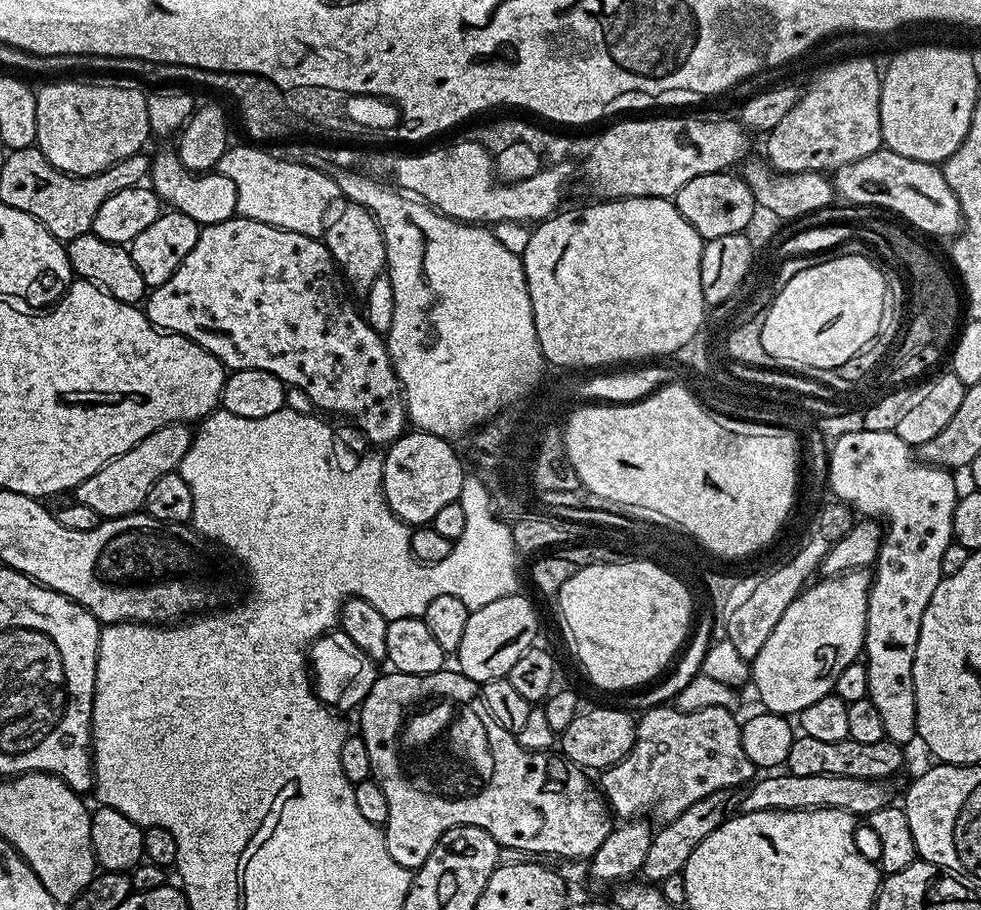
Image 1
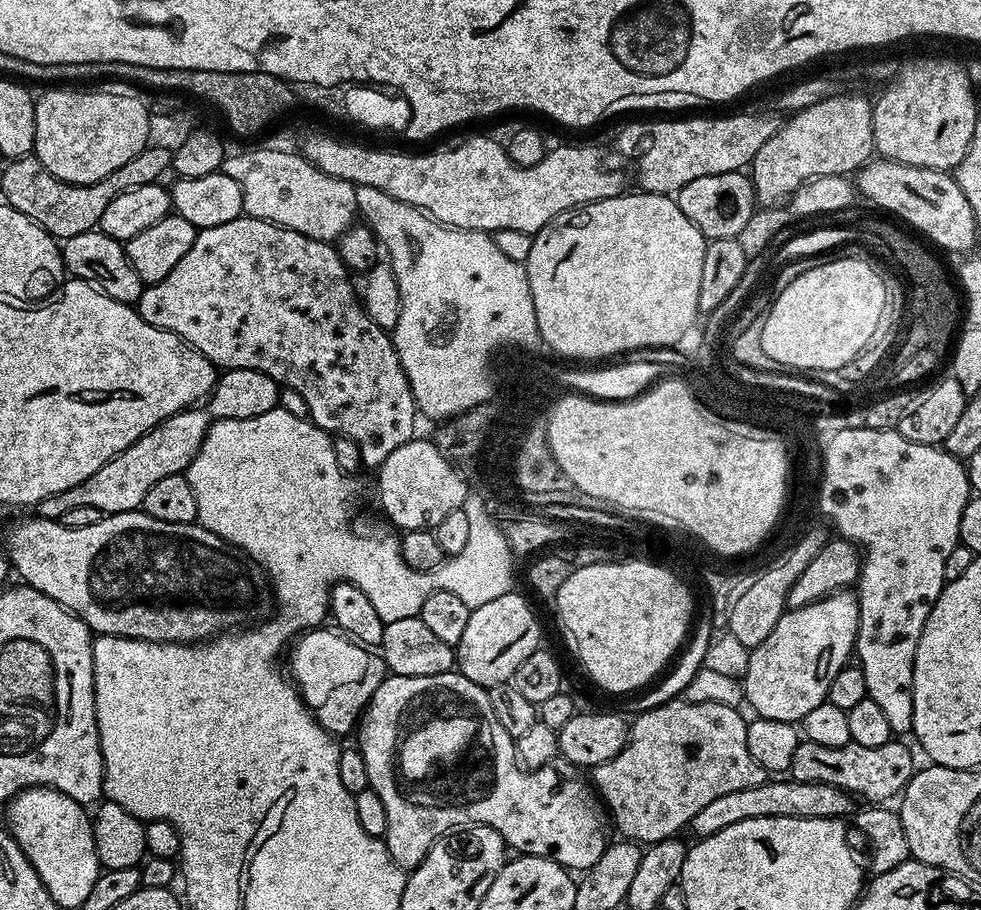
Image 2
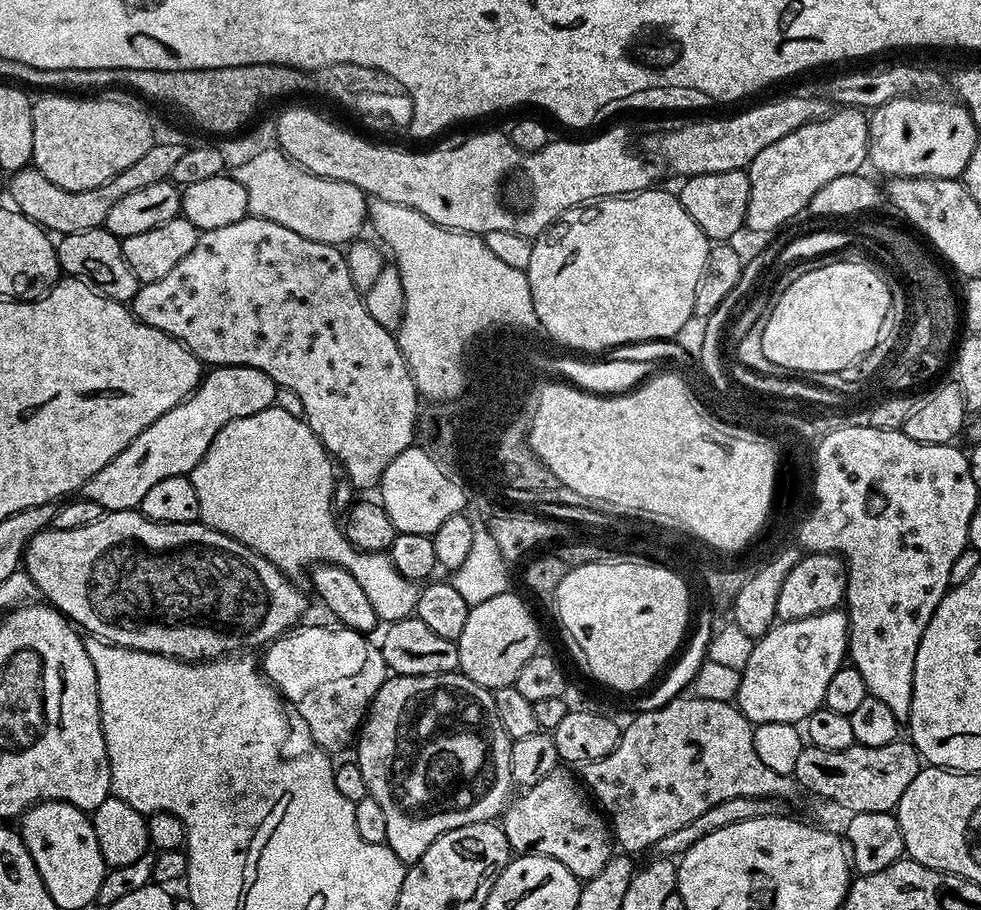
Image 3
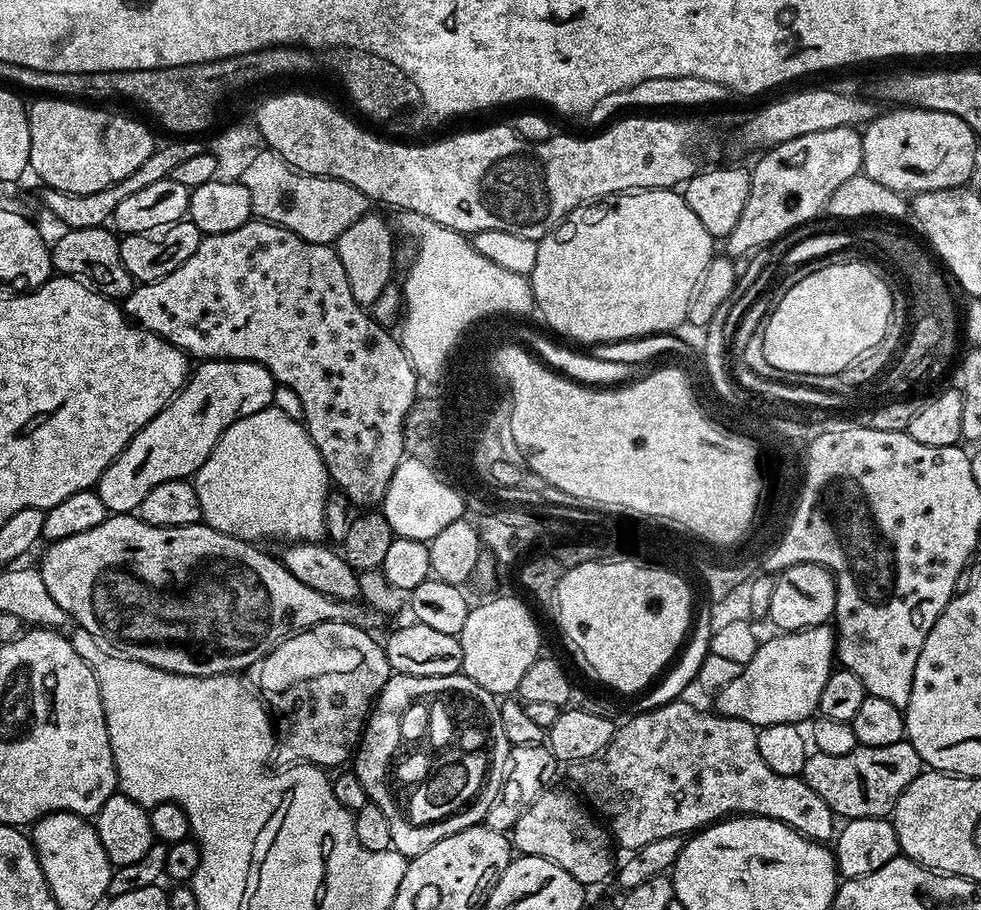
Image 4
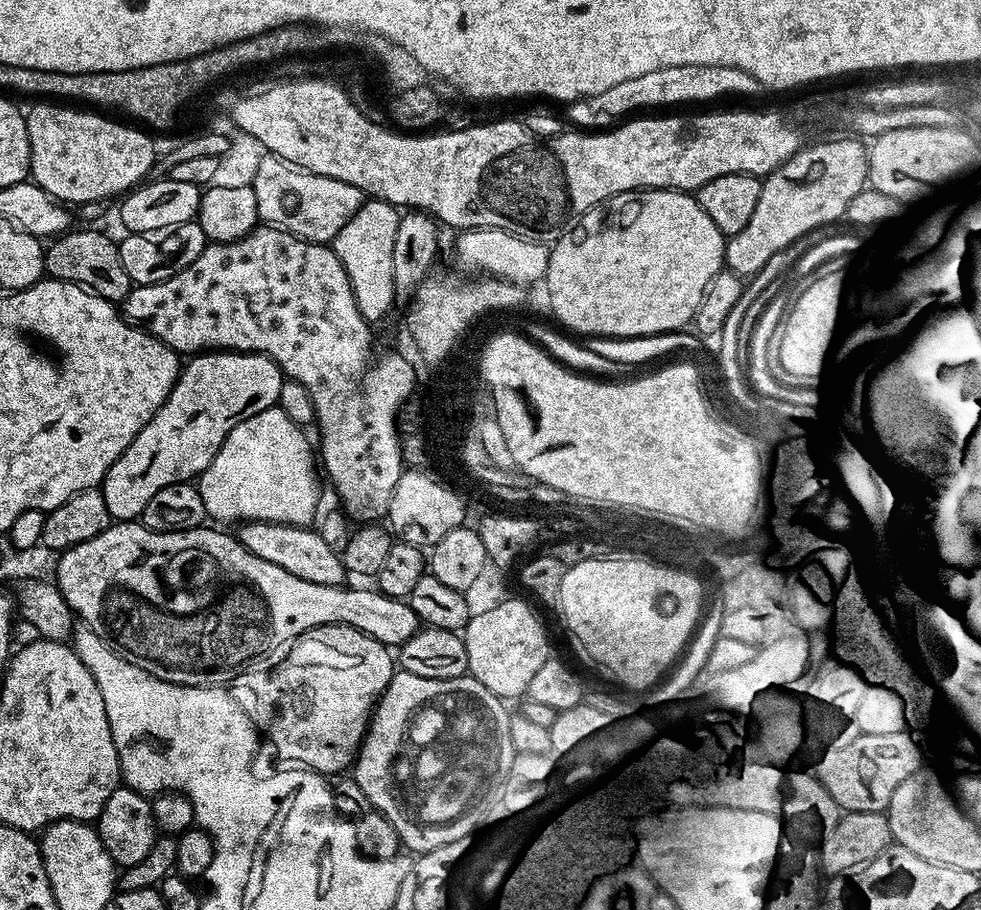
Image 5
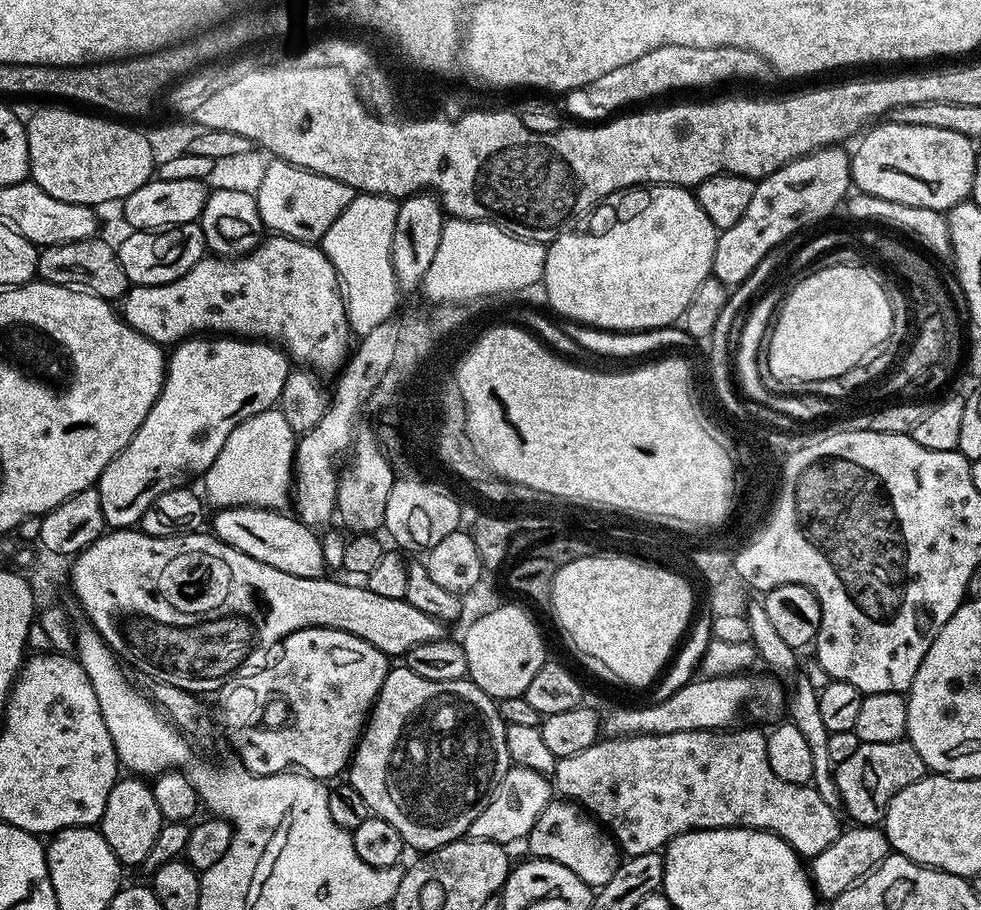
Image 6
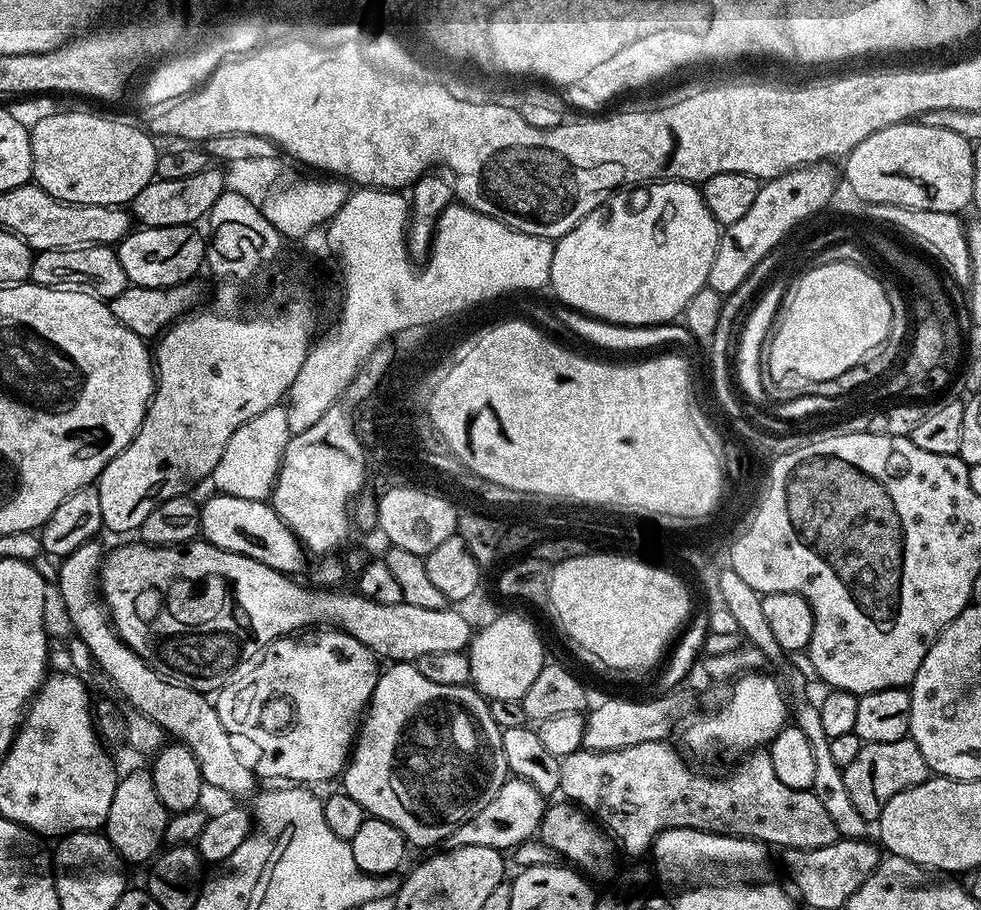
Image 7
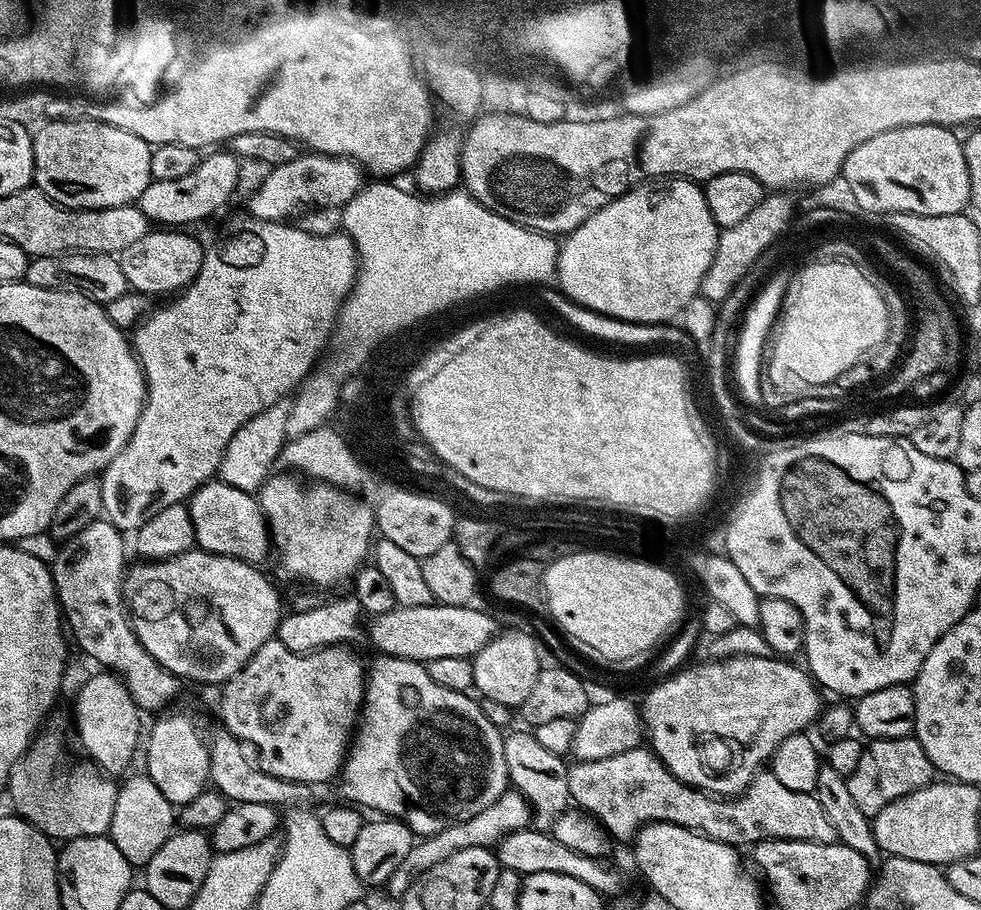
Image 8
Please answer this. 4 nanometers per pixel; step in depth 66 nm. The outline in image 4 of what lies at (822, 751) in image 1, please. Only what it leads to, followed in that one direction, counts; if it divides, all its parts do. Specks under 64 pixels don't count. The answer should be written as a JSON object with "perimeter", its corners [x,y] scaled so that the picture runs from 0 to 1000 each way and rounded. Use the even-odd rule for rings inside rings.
{"perimeter":[[[925,812],[911,815],[907,820],[882,822],[874,820],[866,829],[838,829],[829,825],[822,833],[818,855],[846,886],[853,898],[861,902],[875,899],[904,898],[913,887],[915,877],[936,855],[940,847],[940,836],[936,824]]]}

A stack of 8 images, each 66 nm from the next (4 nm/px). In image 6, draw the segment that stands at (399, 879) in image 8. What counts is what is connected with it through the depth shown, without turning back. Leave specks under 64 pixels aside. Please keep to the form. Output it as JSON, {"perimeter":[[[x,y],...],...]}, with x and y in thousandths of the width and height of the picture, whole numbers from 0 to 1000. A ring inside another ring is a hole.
{"perimeter":[[[519,842],[514,848],[514,854],[508,858],[491,895],[487,895],[483,903],[479,903],[475,915],[476,922],[504,925],[515,930],[522,930],[525,923],[533,924],[540,916],[540,912],[544,912],[544,903],[548,903],[548,899],[564,878],[565,863],[556,849]]]}

